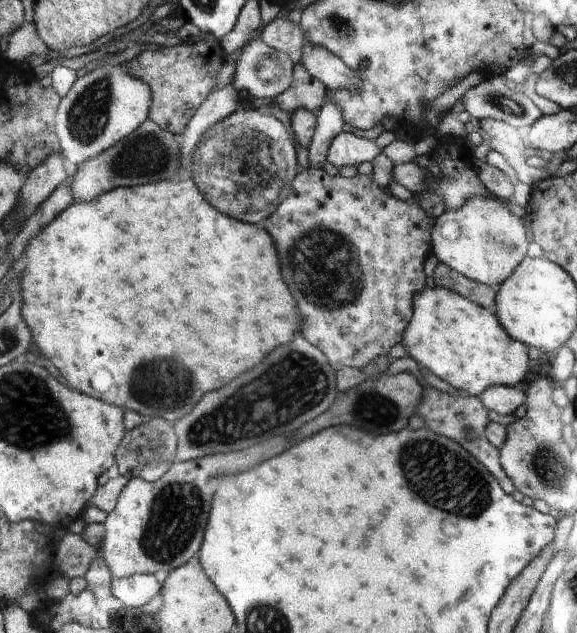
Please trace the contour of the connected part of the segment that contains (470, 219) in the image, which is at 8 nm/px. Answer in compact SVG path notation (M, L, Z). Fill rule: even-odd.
M472 196L466 200L466 203L455 210L443 211L437 218L434 226L434 231L430 232L431 244L434 244L434 251L432 254L438 258L439 263L445 263L449 268L455 269L457 272L462 273L468 279L486 284L486 285L500 285L511 273L519 266L519 263L527 257L528 242L525 237L526 224L525 220L513 215L506 207L507 203L495 199L491 196Z

